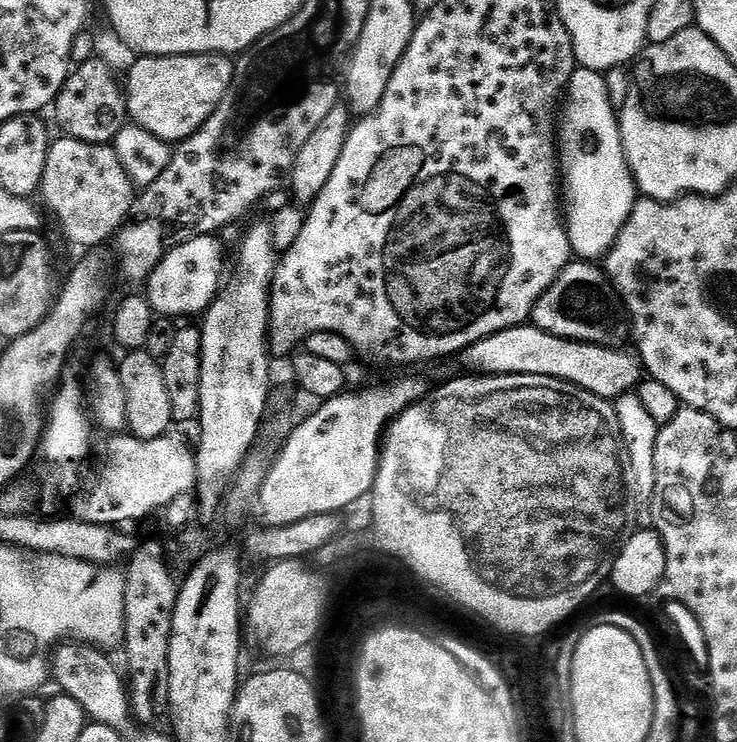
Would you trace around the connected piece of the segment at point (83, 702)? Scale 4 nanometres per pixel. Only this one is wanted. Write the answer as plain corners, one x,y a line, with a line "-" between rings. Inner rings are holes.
79,642
61,643
55,652
50,660
50,672
54,680
60,683
59,689
74,698
93,723
121,723
122,707
124,710
129,709
131,700
128,697
125,677
116,673
116,668
108,657
111,655
107,651
93,648
90,644

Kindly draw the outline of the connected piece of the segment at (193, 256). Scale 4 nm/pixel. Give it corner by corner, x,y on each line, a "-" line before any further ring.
215,235
194,236
182,244
169,248
152,277
146,282
146,295
149,302
152,303
153,312
161,317
179,318
178,316
192,316
195,312
203,314
208,311
212,301
220,293
222,281
226,276
226,268
224,272
224,244
216,239
220,238

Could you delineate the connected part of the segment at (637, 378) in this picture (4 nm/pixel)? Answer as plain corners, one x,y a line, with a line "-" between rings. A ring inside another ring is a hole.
535,326
507,328
490,334
466,349
473,369
489,376
549,376
569,380
590,394
615,402
629,395
642,379
642,365
631,351
619,352
616,346
585,344
583,340
567,340
544,332

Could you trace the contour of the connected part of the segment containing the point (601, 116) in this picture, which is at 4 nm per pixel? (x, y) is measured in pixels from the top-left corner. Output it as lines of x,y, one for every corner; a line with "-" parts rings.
577,67
566,89
566,103
558,116
558,168
562,173
568,241
573,253
584,262
599,261
612,249
638,199
636,179
632,177
628,159
624,156
618,112
610,102
610,90
606,90
604,77
603,72

